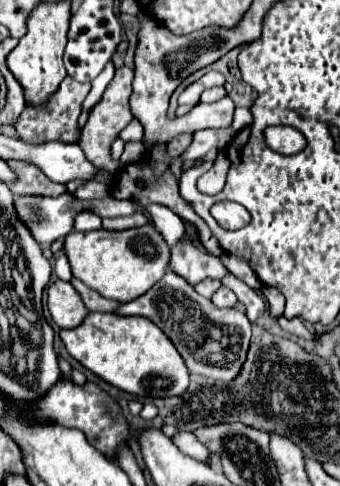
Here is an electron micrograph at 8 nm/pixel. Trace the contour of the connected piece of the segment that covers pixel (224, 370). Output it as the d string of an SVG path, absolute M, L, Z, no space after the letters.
M167 271L165 277L157 285L153 285L153 289L149 289L149 293L131 301L129 305L119 305L115 313L143 315L151 319L173 341L173 345L185 359L189 373L231 381L239 373L247 357L251 339L251 323L247 315L237 309L217 309L211 299L195 293L195 289L189 287L185 279L175 277L175 273L171 271Z

